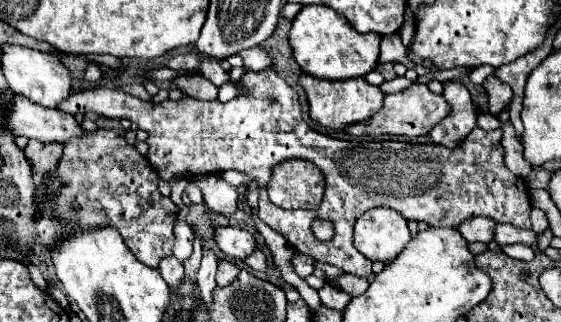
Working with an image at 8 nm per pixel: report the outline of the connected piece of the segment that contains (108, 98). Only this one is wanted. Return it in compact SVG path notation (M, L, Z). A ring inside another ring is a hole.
M267 67L265 71L253 73L247 71L243 75L243 85L247 87L247 95L237 95L229 103L217 103L217 101L197 101L191 97L183 97L181 101L171 101L165 99L159 105L141 101L137 97L131 97L123 93L121 89L111 89L111 87L93 87L93 89L83 89L83 91L71 91L71 99L65 99L59 103L59 111L67 111L71 115L75 113L97 113L109 119L129 119L139 125L139 129L149 133L147 145L147 161L151 167L157 171L157 175L163 181L169 181L171 177L195 177L195 175L211 175L211 173L225 173L225 169L237 169L247 175L251 175L261 189L259 195L259 219L267 223L273 231L281 233L293 249L297 249L303 255L313 257L315 261L321 263L331 263L335 267L341 267L345 273L353 273L357 277L369 277L371 275L371 261L359 253L353 245L353 225L359 215L373 207L391 207L399 211L407 221L425 221L427 225L433 227L459 227L463 221L483 215L491 217L497 223L509 223L519 229L531 227L529 221L529 211L531 211L531 201L529 201L529 189L519 177L513 175L507 165L503 163L503 145L501 145L501 129L495 131L483 131L475 127L469 137L461 143L459 149L447 149L441 145L433 143L401 143L401 141L341 141L341 139L331 139L327 135L321 135L313 131L301 117L301 105L297 99L297 93L271 69ZM287 159L305 159L313 161L325 175L327 189L323 195L323 203L319 209L307 211L285 211L285 209L275 209L275 205L267 197L267 181L271 175L273 165L283 163ZM313 217L325 219L333 223L333 237L329 241L317 241L317 237L311 231Z

